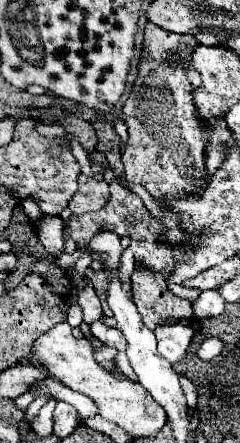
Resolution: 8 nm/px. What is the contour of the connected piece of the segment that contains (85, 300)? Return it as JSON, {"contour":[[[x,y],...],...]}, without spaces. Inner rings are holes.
{"contour":[[[87,282],[83,286],[83,290],[77,292],[77,302],[83,308],[83,322],[91,324],[91,322],[95,322],[95,320],[101,318],[101,302],[99,302],[99,298],[97,298],[95,288],[93,288],[91,282]]]}

